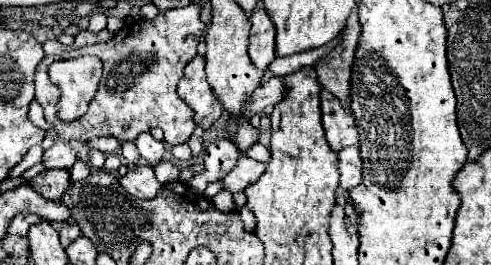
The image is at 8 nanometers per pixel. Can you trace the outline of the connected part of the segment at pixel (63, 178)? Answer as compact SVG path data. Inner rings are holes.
M47 169L47 171L39 173L37 177L29 179L29 185L33 189L37 189L43 197L53 199L53 201L61 201L63 193L71 185L71 175L67 169Z

